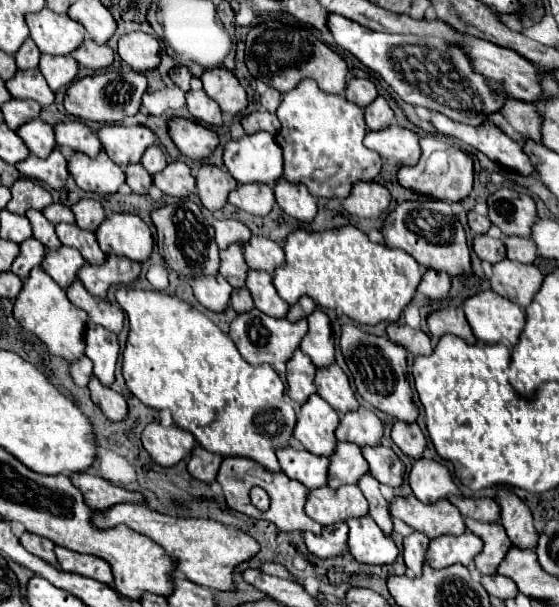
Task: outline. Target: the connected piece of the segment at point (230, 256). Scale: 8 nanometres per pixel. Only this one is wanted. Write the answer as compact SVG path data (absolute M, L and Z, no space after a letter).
M231 244L229 248L219 252L221 256L221 266L219 274L233 286L233 288L243 288L245 278L247 278L247 262L243 262L243 250L239 244Z

